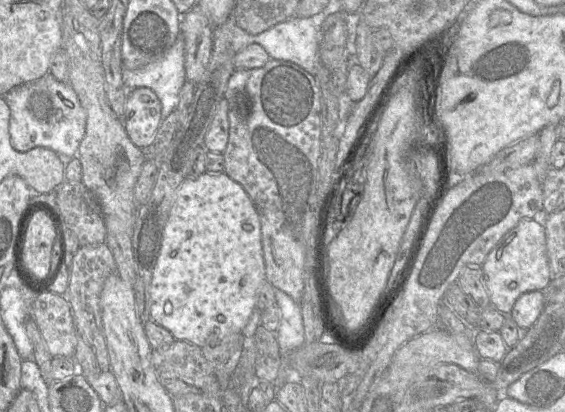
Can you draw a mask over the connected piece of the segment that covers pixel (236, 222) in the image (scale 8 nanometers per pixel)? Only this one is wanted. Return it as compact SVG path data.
M204 172L198 176L188 176L176 193L168 220L164 226L161 248L149 288L150 319L166 328L175 340L187 341L201 348L206 345L215 345L231 334L242 332L252 312L256 309L257 295L264 281L266 281L266 275L261 238L261 222L257 209L247 192L225 172Z

